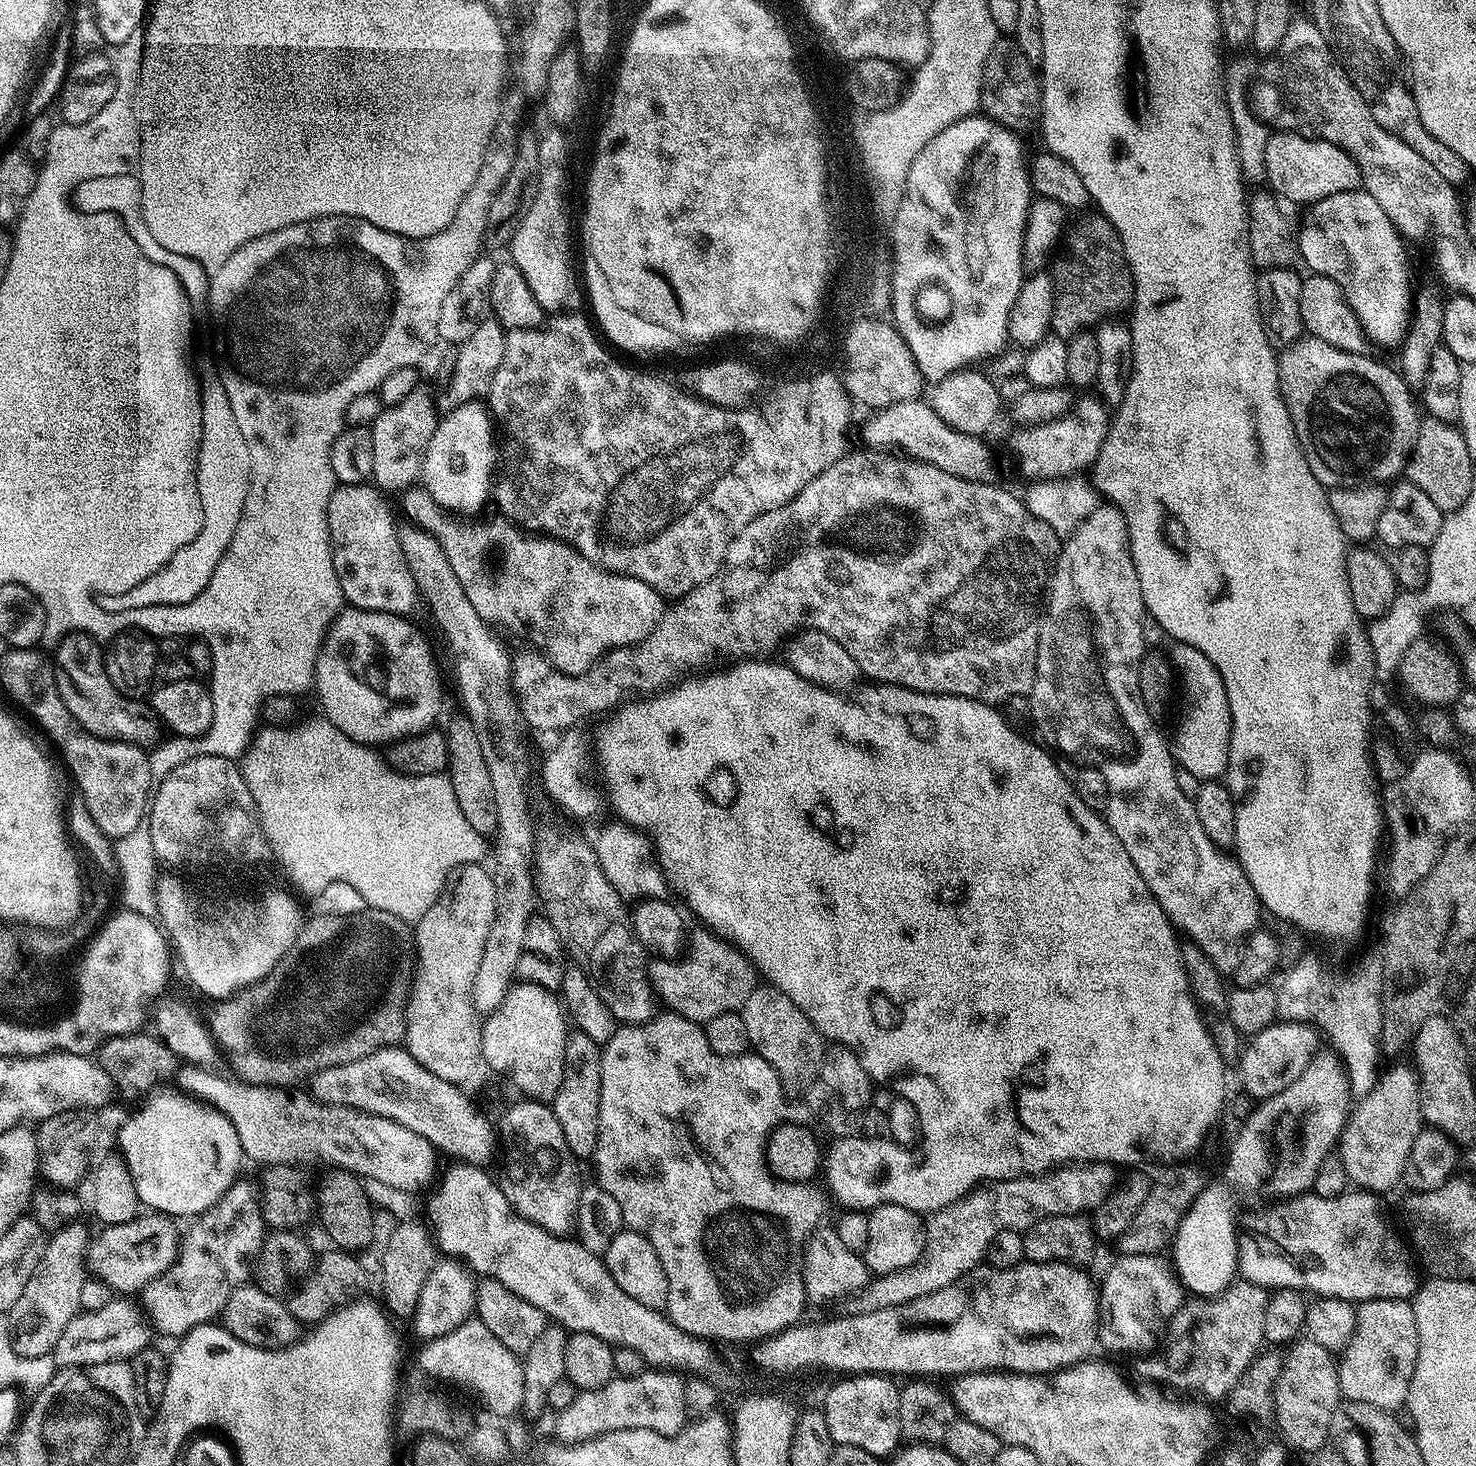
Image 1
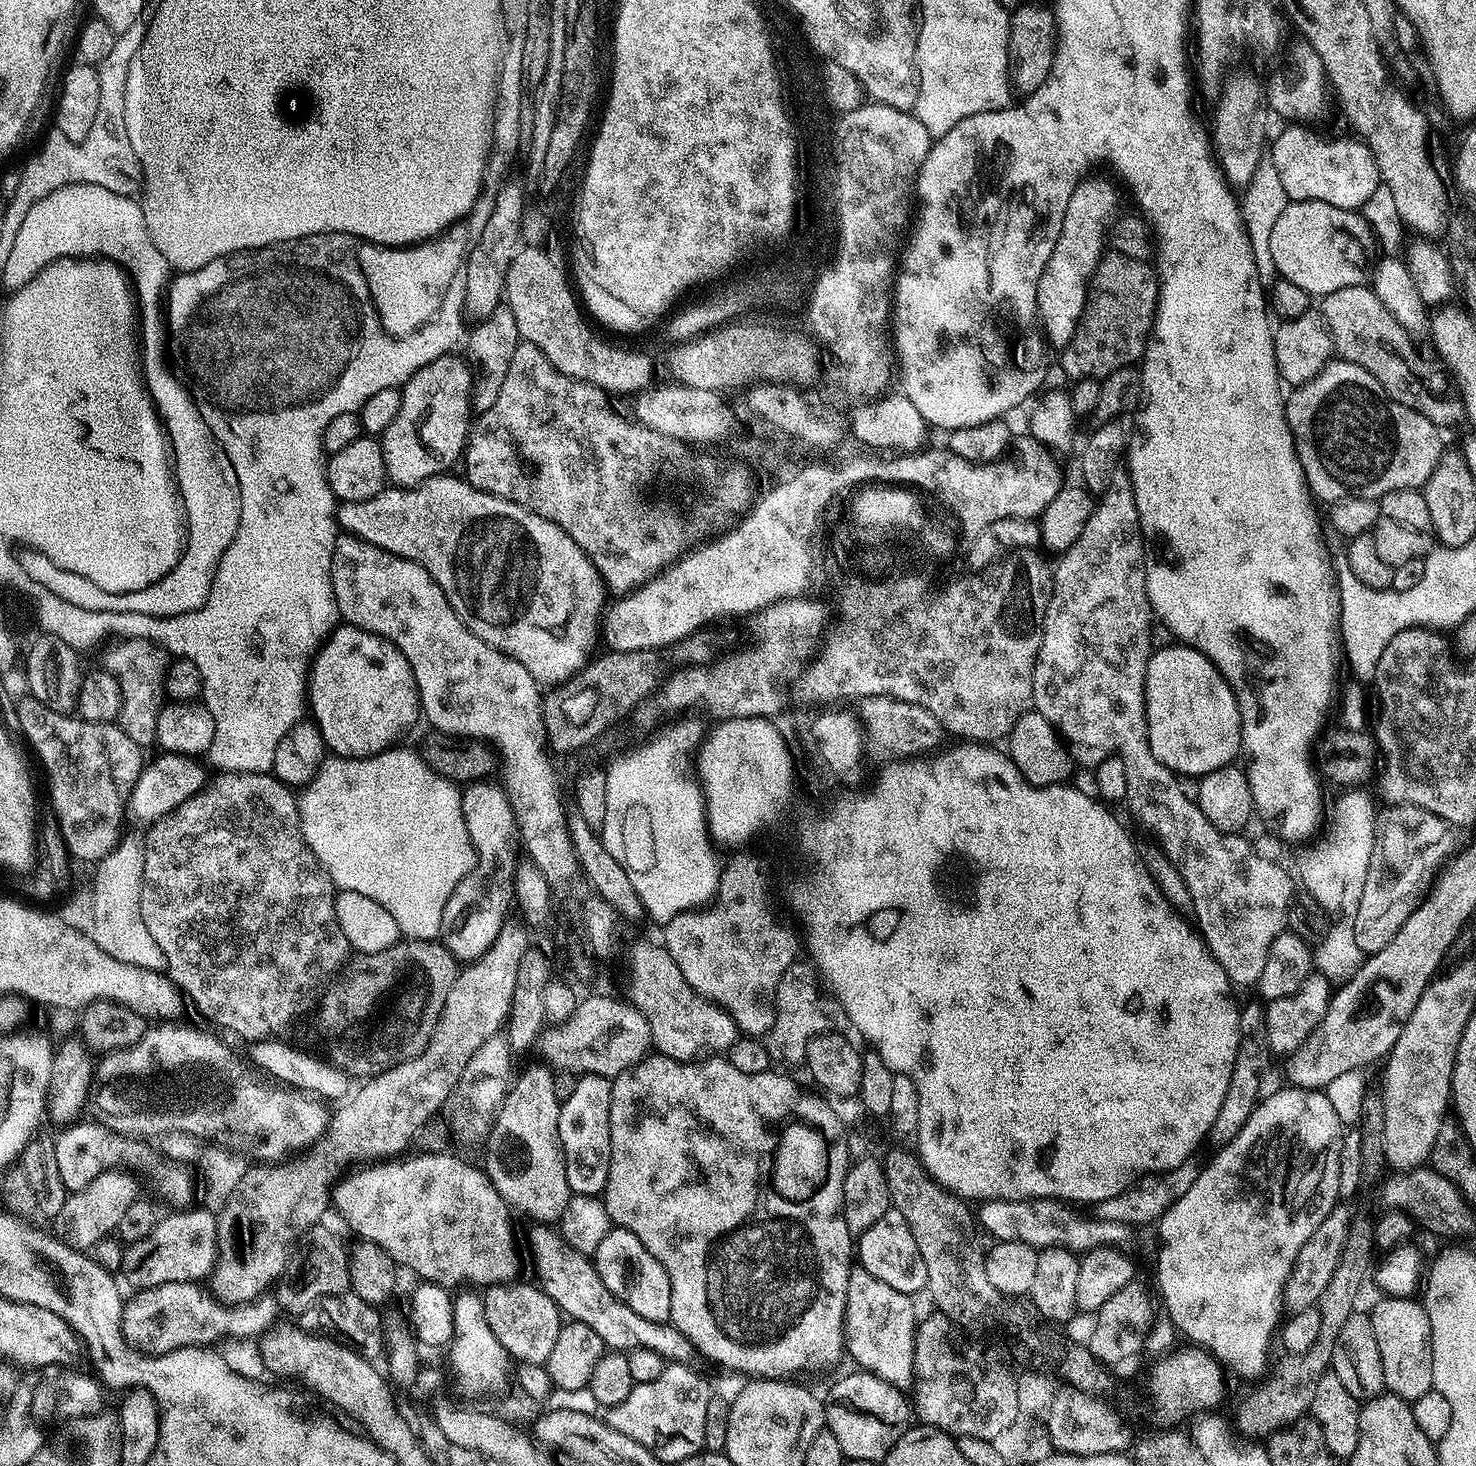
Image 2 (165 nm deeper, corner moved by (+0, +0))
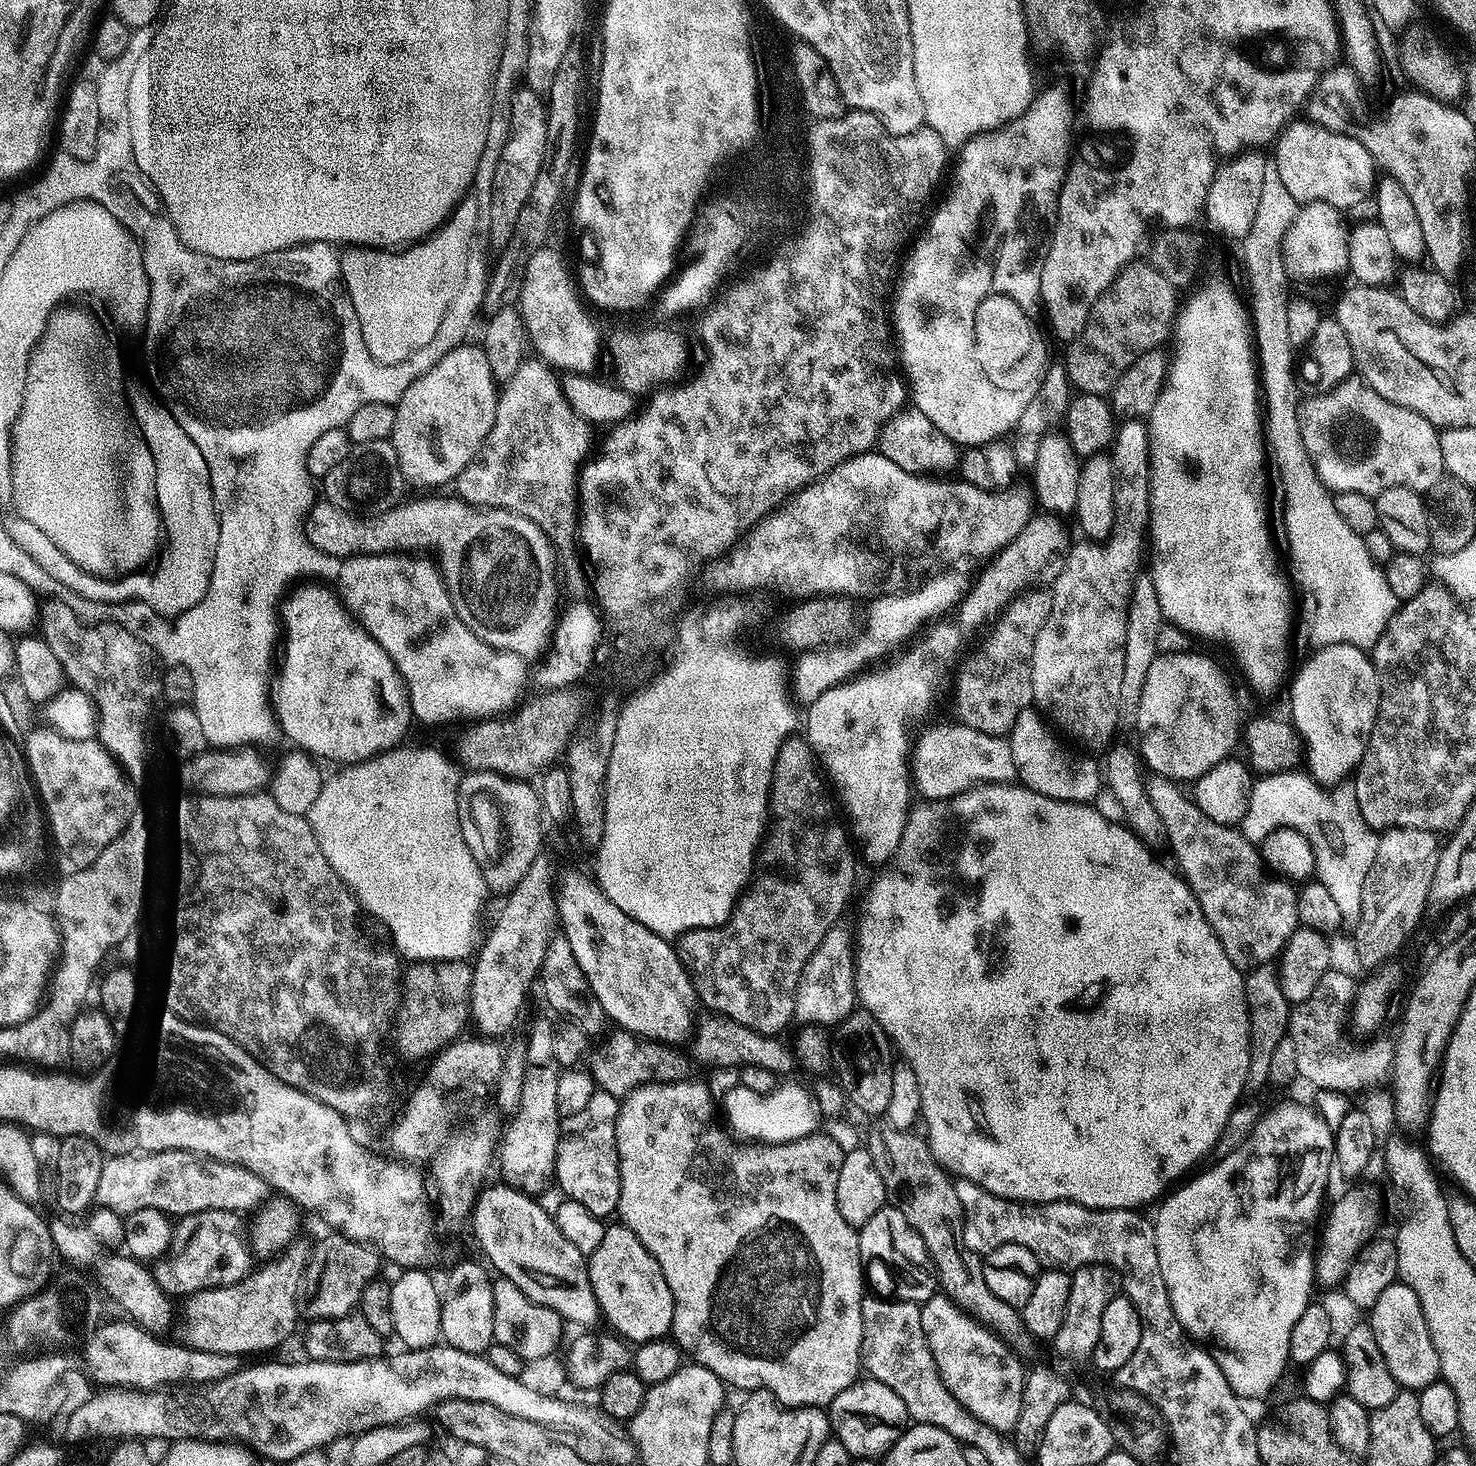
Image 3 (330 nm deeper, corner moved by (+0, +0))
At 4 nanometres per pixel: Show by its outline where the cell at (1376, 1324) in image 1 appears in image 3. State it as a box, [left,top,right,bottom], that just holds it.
[1370,1282,1441,1390]

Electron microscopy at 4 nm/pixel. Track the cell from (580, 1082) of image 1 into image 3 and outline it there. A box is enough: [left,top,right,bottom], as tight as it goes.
[555,1090,620,1218]

